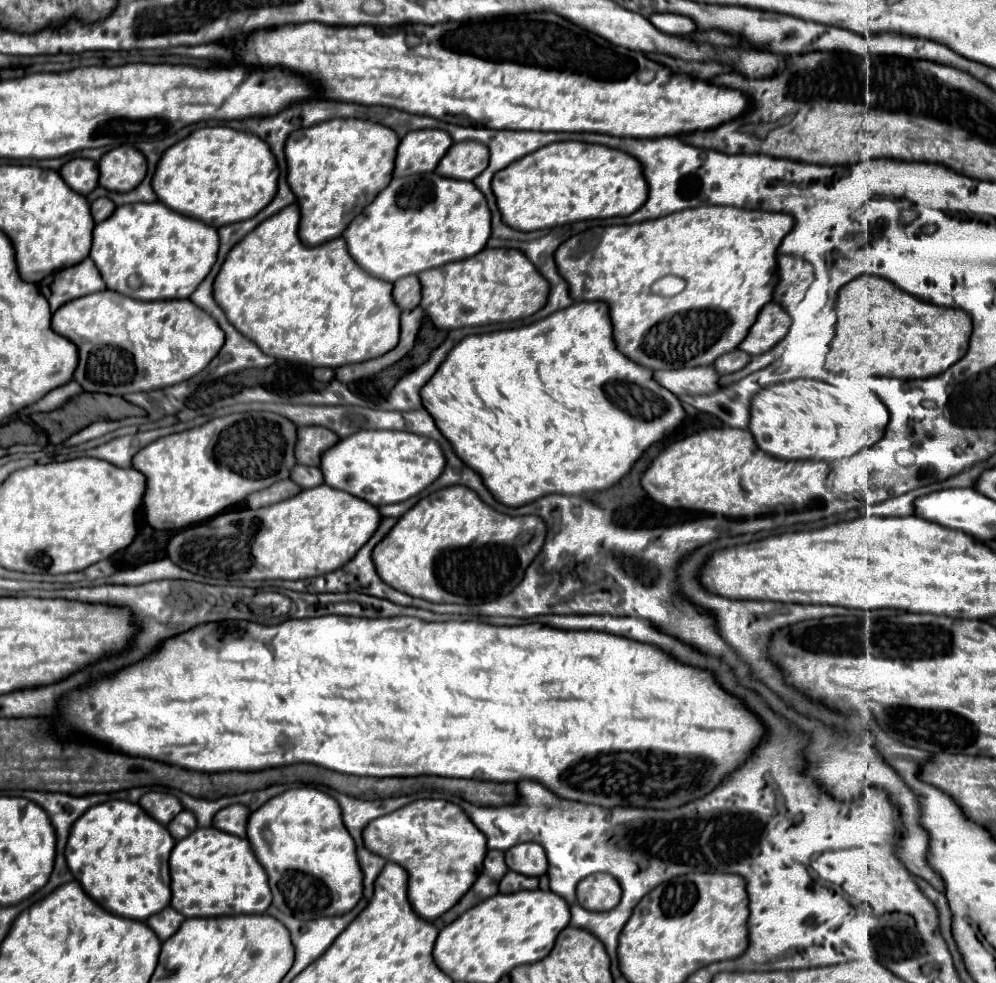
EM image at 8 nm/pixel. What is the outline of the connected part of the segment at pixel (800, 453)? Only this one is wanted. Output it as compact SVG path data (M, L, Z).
M865 274L839 290L837 300L837 326L831 352L827 354L827 368L835 374L849 374L849 391L821 380L799 378L775 386L763 388L751 402L749 430L755 436L759 448L775 458L783 460L825 460L835 462L845 456L853 456L863 448L879 442L889 422L889 412L879 400L879 378L931 378L945 372L951 364L963 358L969 348L969 336L973 332L971 316L959 308L945 308L923 302L893 282Z

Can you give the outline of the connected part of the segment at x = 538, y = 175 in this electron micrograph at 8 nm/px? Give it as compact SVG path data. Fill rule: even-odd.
M555 142L543 146L537 152L527 154L523 160L509 164L507 168L503 168L503 172L497 172L491 186L497 196L497 206L501 210L503 222L523 232L573 224L579 220L629 216L637 212L647 200L647 180L643 176L639 160L615 148L585 142Z

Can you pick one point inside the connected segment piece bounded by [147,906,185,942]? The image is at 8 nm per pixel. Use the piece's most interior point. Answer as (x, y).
(166, 923)

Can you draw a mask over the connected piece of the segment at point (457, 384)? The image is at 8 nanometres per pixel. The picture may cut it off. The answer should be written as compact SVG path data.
M575 302L573 306L559 310L539 322L533 322L529 326L521 328L511 328L511 330L497 330L489 334L475 334L463 338L445 358L445 362L439 366L435 376L423 386L421 390L423 406L425 410L433 416L437 422L439 430L447 440L451 440L453 450L461 456L461 460L473 468L481 478L483 484L491 490L495 500L503 502L505 506L523 506L529 504L531 500L537 500L539 496L559 492L559 494L585 494L585 492L597 492L611 488L617 484L629 470L631 466L641 458L641 454L655 442L659 442L663 436L667 436L671 430L675 430L683 418L685 410L679 402L679 398L657 384L653 380L653 372L647 368L641 368L633 360L627 360L623 356L615 342L613 342L613 330L611 330L611 318L609 318L609 308L603 302Z

